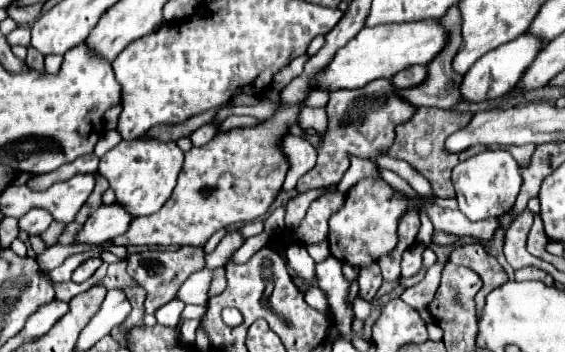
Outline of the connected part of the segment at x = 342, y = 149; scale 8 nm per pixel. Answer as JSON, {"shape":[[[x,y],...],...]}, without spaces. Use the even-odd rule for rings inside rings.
{"shape":[[[373,80],[357,90],[335,90],[331,92],[327,104],[329,124],[325,134],[321,136],[321,146],[317,148],[317,164],[305,176],[299,178],[295,190],[307,192],[313,188],[337,186],[343,174],[349,168],[349,158],[375,158],[387,154],[387,148],[393,144],[395,126],[407,122],[413,116],[415,106],[405,102],[399,96],[399,90],[391,80]]]}

